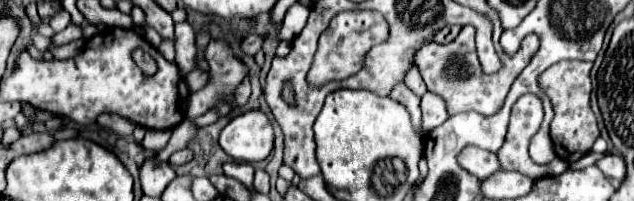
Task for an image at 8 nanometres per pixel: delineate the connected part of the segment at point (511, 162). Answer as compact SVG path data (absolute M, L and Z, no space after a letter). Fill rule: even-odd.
M524 95L516 101L516 105L512 107L512 115L510 115L510 125L508 125L508 135L506 135L506 141L504 145L496 151L498 155L498 163L502 163L502 171L518 171L522 175L528 175L532 179L540 179L540 177L546 177L546 175L562 175L566 169L568 169L568 163L562 161L562 159L554 159L550 165L536 165L530 155L528 155L528 143L532 139L532 135L538 131L544 116L542 102L538 101L534 95Z

